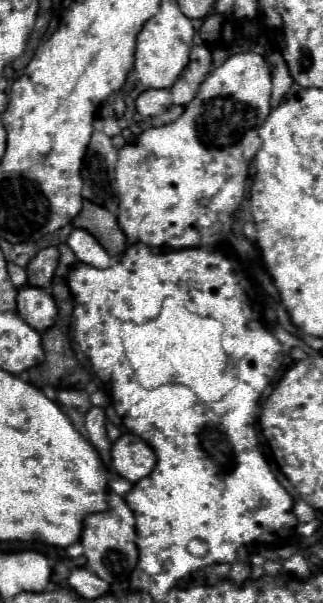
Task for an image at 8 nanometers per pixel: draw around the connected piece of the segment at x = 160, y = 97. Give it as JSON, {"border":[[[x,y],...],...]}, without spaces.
{"border":[[[147,89],[137,99],[137,113],[141,117],[153,117],[159,115],[169,105],[171,105],[169,89]]]}

